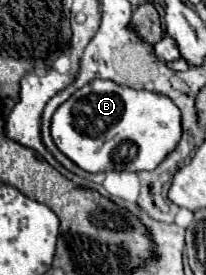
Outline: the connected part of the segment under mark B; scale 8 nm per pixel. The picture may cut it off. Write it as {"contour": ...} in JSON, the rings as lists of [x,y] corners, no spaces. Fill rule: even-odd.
{"contour":[[[93,80],[81,90],[77,90],[53,116],[51,136],[57,148],[71,158],[85,172],[107,172],[107,170],[153,170],[157,168],[169,152],[173,152],[181,140],[181,110],[171,98],[149,92],[135,90],[129,86],[119,86],[111,80]]]}

